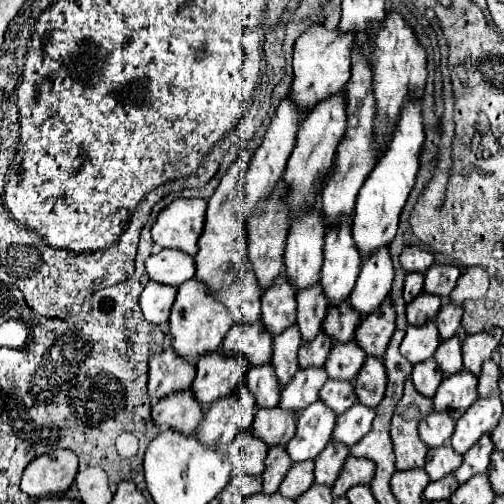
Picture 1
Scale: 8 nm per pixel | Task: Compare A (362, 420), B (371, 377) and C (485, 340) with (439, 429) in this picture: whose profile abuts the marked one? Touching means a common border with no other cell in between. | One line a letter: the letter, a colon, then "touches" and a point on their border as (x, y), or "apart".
A: apart
B: apart
C: apart

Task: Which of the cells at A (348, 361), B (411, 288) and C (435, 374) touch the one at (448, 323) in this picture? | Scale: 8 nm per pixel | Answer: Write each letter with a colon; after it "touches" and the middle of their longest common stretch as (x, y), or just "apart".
A: apart
B: apart
C: apart

